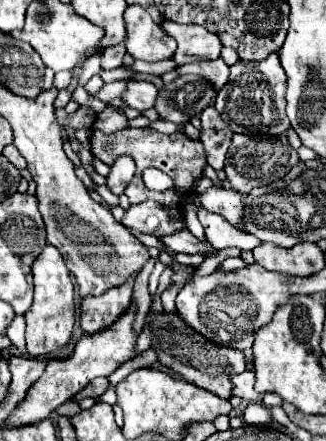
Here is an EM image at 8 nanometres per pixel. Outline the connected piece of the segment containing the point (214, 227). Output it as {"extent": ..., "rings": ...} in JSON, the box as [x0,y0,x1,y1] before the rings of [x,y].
{"extent":[199,208,259,250],"rings":[[[199,208],[199,222],[205,228],[205,238],[215,246],[215,248],[227,248],[235,246],[239,250],[253,250],[253,246],[259,244],[257,238],[251,234],[243,234],[239,228],[229,224],[225,218]]]}

